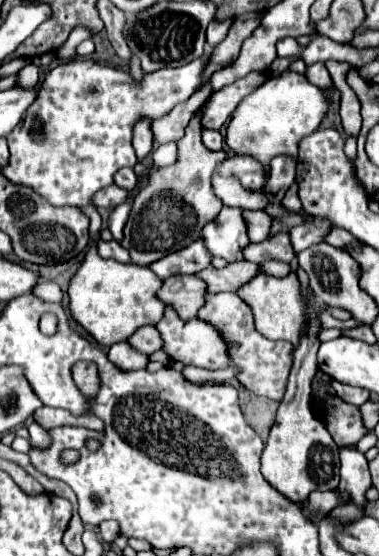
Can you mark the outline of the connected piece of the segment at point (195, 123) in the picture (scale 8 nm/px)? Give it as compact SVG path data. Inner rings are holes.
M199 116L189 122L185 136L177 142L179 158L173 166L159 168L149 176L145 188L141 188L133 200L133 212L129 214L129 222L123 230L121 246L125 246L131 254L131 262L139 266L151 266L159 258L181 250L183 246L191 244L201 236L201 230L207 222L211 222L219 210L221 200L211 192L211 176L217 166L229 158L227 152L211 152L201 142L201 124ZM135 230L135 234L133 234Z

